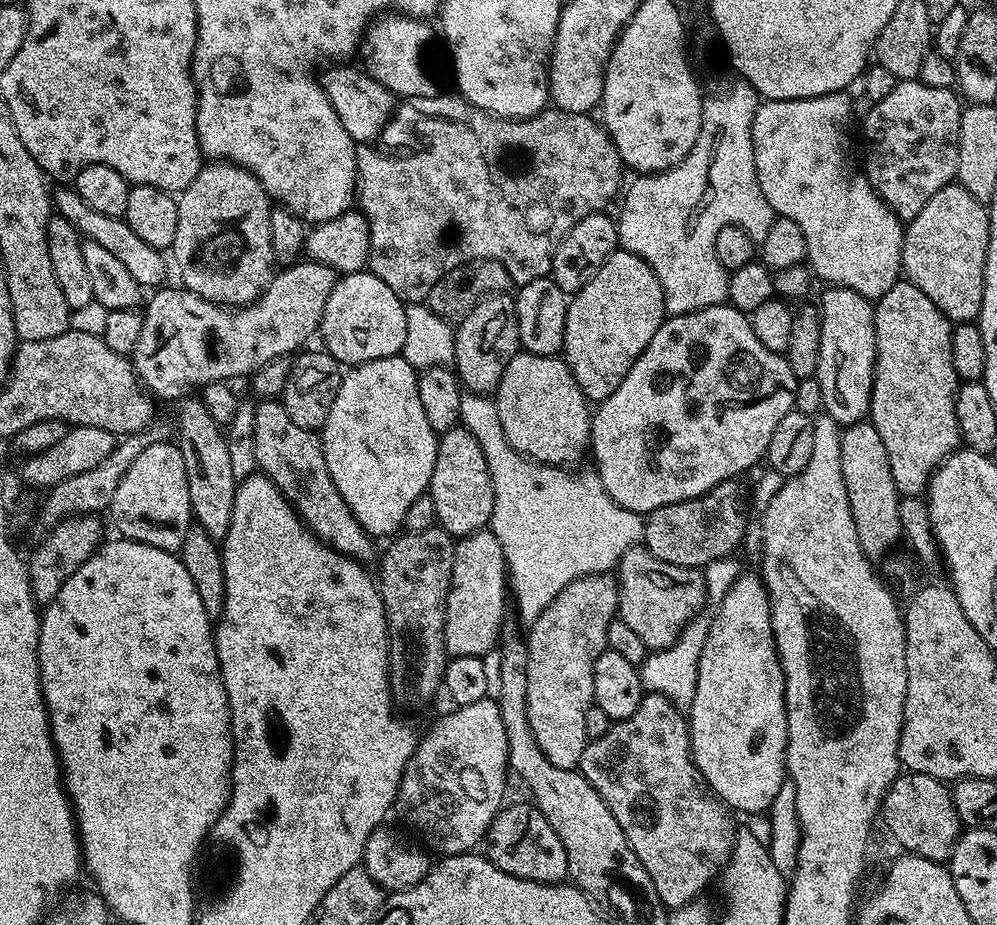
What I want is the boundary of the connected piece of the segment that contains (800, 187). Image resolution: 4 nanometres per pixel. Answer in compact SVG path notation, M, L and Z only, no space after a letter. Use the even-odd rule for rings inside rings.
M844 92L805 100L764 100L752 119L754 170L773 213L798 222L798 230L802 230L802 238L806 238L806 263L813 273L819 279L821 276L825 285L849 288L875 302L901 279L905 225L873 190L867 176L848 177L847 128L852 116L851 103Z

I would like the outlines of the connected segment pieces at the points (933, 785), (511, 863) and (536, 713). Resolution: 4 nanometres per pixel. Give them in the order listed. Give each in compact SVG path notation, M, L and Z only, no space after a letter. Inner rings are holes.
M905 771L884 793L882 820L905 853L927 860L947 861L962 831L958 810L954 810L951 787L930 774Z
M531 802L510 804L500 809L493 819L492 827L487 832L488 859L494 866L498 866L498 870L518 878L543 884L567 881L566 846L562 846L562 838L554 834L554 826L546 822L546 818L536 809L535 804Z
M597 574L595 576L583 576L542 614L527 629L526 639L528 641L528 681L526 682L526 706L528 707L528 722L534 738L538 742L542 754L546 755L548 761L559 768L579 767L581 754L588 743L586 734L586 710L593 707L594 701L594 662L603 654L608 646L606 642L606 630L610 630L610 622L617 619L618 609L620 607L620 589L618 580L612 574Z

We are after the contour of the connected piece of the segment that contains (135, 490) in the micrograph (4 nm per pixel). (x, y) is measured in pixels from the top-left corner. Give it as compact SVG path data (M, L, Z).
M179 443L146 446L146 450L134 458L134 466L126 470L126 478L122 478L114 494L110 515L123 539L179 553L188 529L194 524L190 486L186 486L186 462Z

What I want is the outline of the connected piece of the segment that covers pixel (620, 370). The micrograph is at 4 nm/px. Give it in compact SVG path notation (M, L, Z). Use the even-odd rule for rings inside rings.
M612 252L598 274L569 299L566 314L562 359L589 401L605 400L618 390L622 378L630 374L630 366L650 346L650 338L658 334L665 319L662 286L654 270L638 254Z

